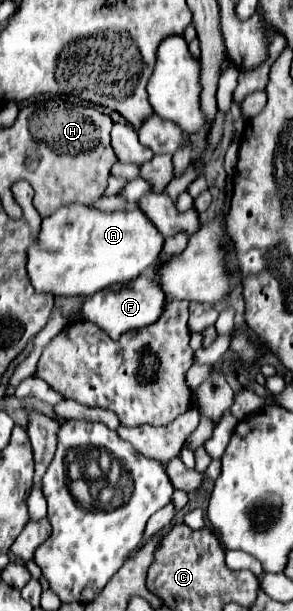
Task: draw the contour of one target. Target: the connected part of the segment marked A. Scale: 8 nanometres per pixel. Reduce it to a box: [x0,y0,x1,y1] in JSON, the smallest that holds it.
[27,202,163,296]

